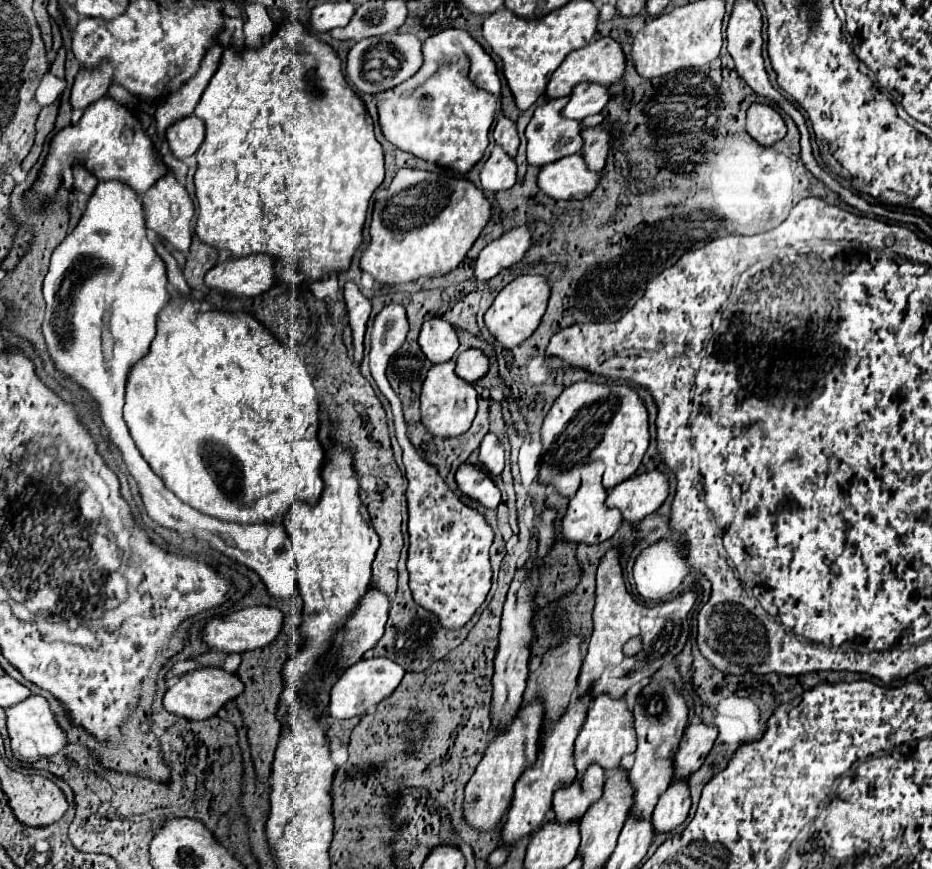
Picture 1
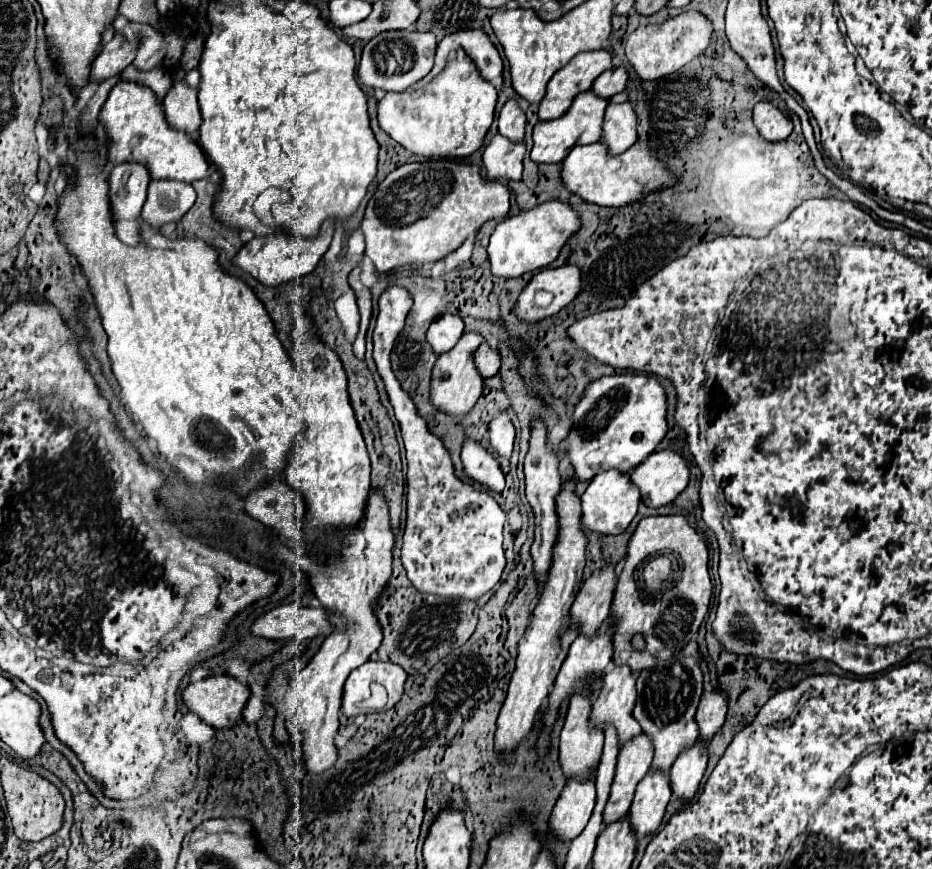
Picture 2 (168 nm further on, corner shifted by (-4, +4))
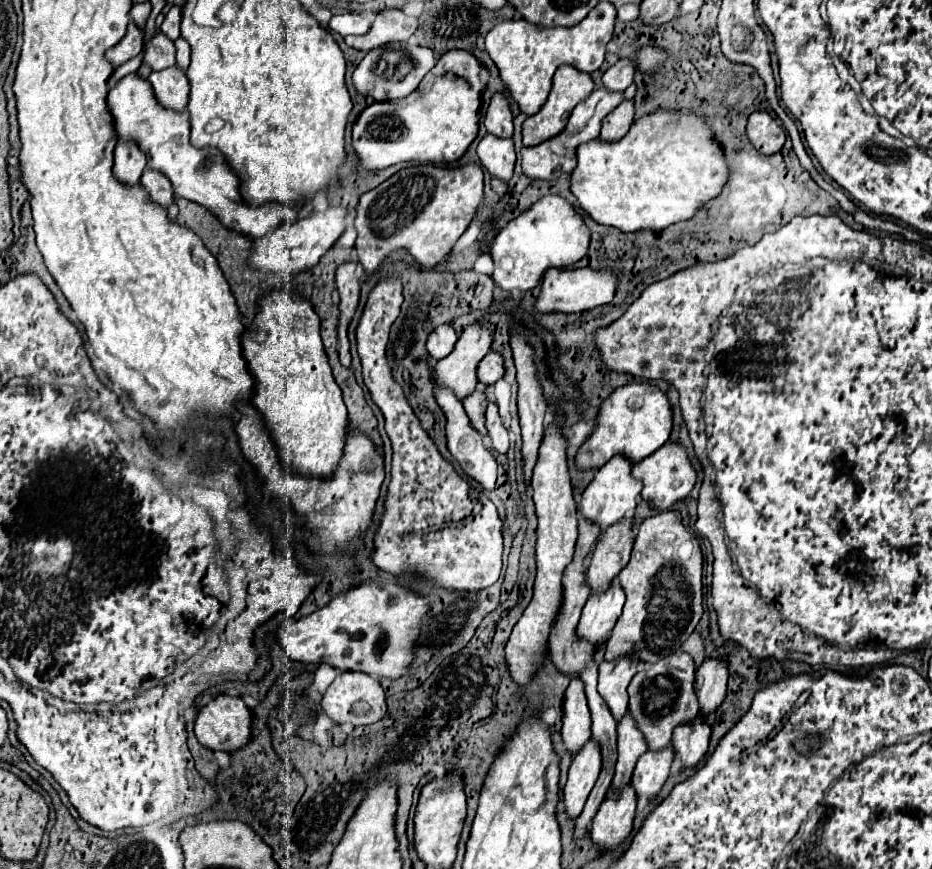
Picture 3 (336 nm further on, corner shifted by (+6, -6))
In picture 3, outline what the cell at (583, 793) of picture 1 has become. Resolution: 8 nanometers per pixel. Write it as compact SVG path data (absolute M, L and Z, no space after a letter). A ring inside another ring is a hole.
M571 680L569 688L565 690L561 736L571 756L575 756L591 740L591 716L579 680Z

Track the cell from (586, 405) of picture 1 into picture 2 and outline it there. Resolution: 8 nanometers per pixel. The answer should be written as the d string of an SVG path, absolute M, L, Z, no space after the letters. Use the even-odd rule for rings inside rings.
M613 374L613 376L603 376L595 382L591 382L581 398L581 402L573 410L573 428L569 432L569 458L575 468L575 476L579 480L591 480L593 478L593 468L585 462L585 456L601 446L609 446L607 458L603 460L603 470L615 468L619 472L629 472L635 466L639 466L651 452L655 452L657 444L665 438L667 434L667 394L665 388L659 384L655 376L645 376L645 374Z

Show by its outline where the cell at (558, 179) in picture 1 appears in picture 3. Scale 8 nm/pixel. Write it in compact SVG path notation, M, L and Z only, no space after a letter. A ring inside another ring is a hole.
M655 112L633 122L631 130L613 144L601 140L587 142L577 148L577 168L571 172L571 192L579 206L599 224L619 228L623 232L635 230L663 230L669 224L689 220L699 206L715 198L727 182L727 164L723 150L709 126L687 112Z

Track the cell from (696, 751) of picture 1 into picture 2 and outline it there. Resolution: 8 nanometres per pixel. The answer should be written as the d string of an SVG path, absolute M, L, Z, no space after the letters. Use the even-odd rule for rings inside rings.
M721 688L705 692L701 696L701 704L697 708L697 724L701 730L701 738L707 742L713 734L723 726L727 714L727 694Z

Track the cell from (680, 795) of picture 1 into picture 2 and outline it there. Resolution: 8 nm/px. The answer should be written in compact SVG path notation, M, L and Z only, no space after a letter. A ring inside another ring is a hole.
M697 738L697 742L693 746L687 746L687 750L683 750L683 754L679 754L679 758L675 760L675 764L671 766L671 790L675 792L677 798L693 798L699 782L703 778L703 772L707 768L707 760L709 760L709 750L707 750L707 742L703 742L701 738Z

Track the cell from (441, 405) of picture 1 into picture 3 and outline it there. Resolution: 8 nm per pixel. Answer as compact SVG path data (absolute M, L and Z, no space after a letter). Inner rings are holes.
M467 326L453 352L433 366L433 378L439 386L453 390L457 400L465 400L477 386L475 368L491 350L491 332L483 326Z

